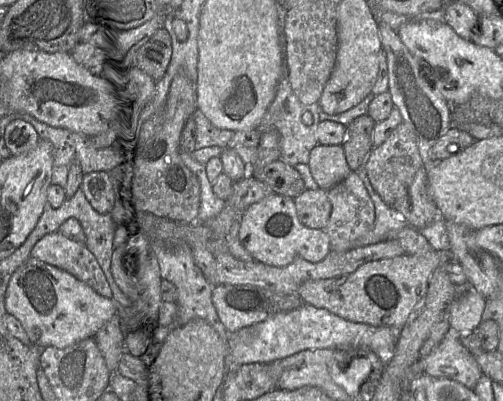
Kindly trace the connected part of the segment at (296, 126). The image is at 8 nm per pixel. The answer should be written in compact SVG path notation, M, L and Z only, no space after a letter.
M381 47L381 50L379 52L378 74L377 74L376 81L372 87L371 93L369 93L357 105L346 110L345 112L342 112L339 114L328 114L322 110L322 108L320 107L319 101L316 103L310 104L310 105L305 105L305 104L301 103L301 101L297 98L297 96L294 94L294 92L292 90L289 80L288 80L288 70L287 70L287 65L286 65L286 60L285 60L285 64L283 64L282 78L277 85L275 99L269 106L269 109L268 109L266 115L264 116L258 129L261 132L264 130L275 129L279 133L279 135L280 135L280 152L281 152L280 159L282 161L286 162L287 164L289 164L291 166L296 166L297 164L308 164L309 157L310 157L310 151L318 144L318 140L316 138L316 130L317 130L317 126L320 121L330 120L330 121L339 122L345 126L348 126L356 117L367 114L368 106L371 103L371 101L373 100L375 95L386 92L386 91L388 91L388 89L389 89L389 82L388 82L388 70L387 70L387 57L386 57L386 52Z

